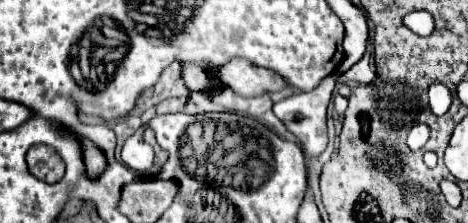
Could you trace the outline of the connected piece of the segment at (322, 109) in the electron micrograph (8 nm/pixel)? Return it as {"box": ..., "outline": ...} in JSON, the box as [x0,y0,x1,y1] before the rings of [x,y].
{"box":[273,74,337,168],"outline":[[[331,74],[331,76],[323,78],[321,84],[317,88],[313,88],[311,92],[301,92],[301,94],[289,96],[289,98],[285,98],[285,100],[281,100],[273,106],[275,116],[301,142],[301,146],[305,150],[307,168],[311,166],[311,160],[317,158],[327,148],[327,114],[325,112],[327,112],[327,104],[331,100],[331,94],[333,94],[333,88],[335,88],[335,80],[337,80],[337,74]]]}

